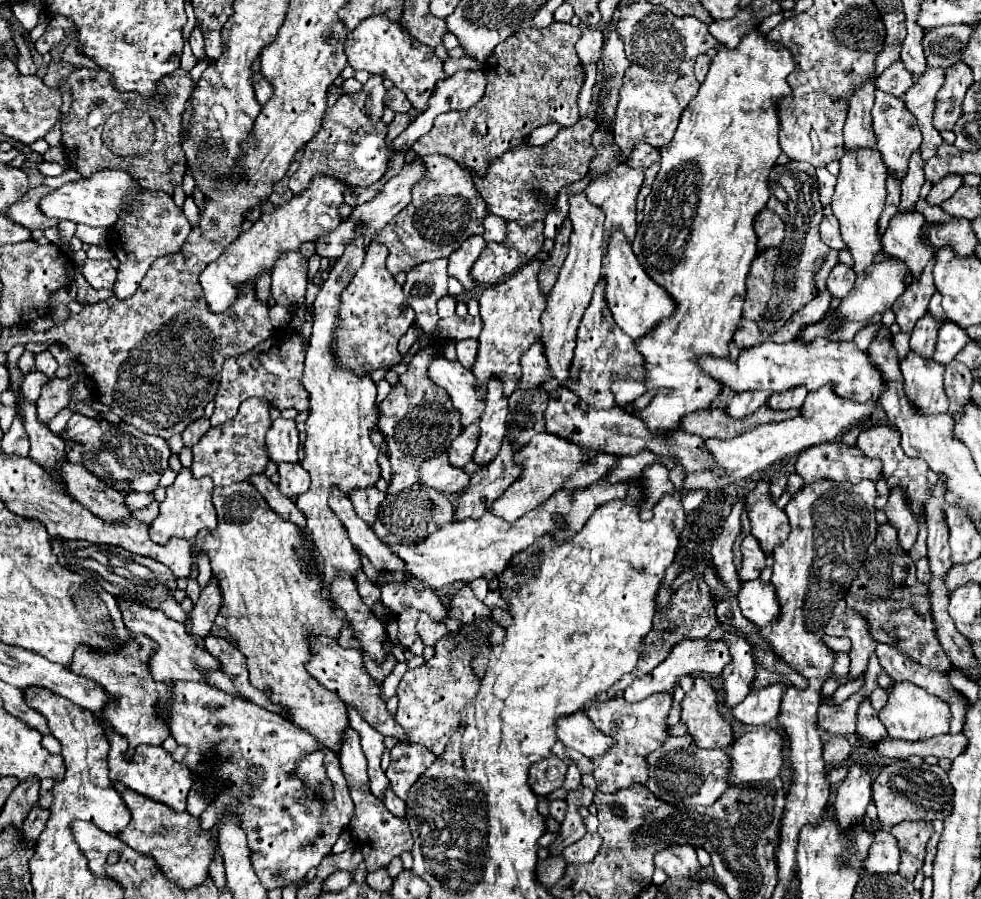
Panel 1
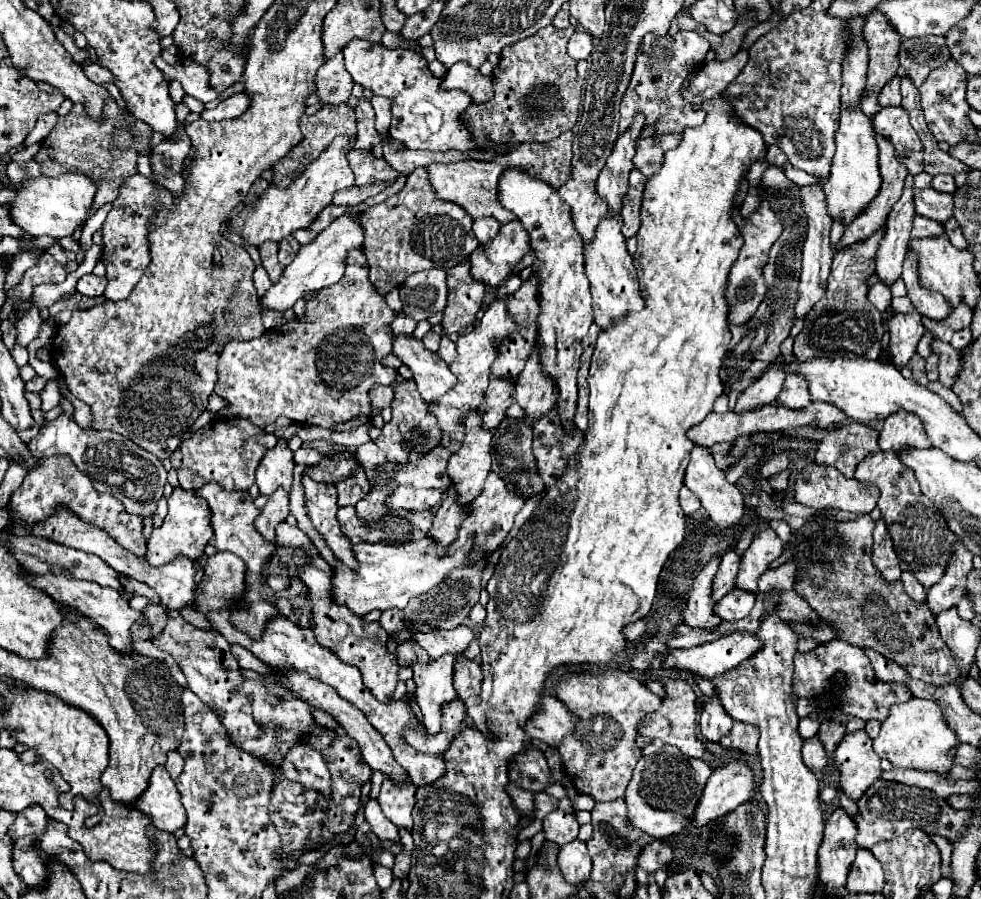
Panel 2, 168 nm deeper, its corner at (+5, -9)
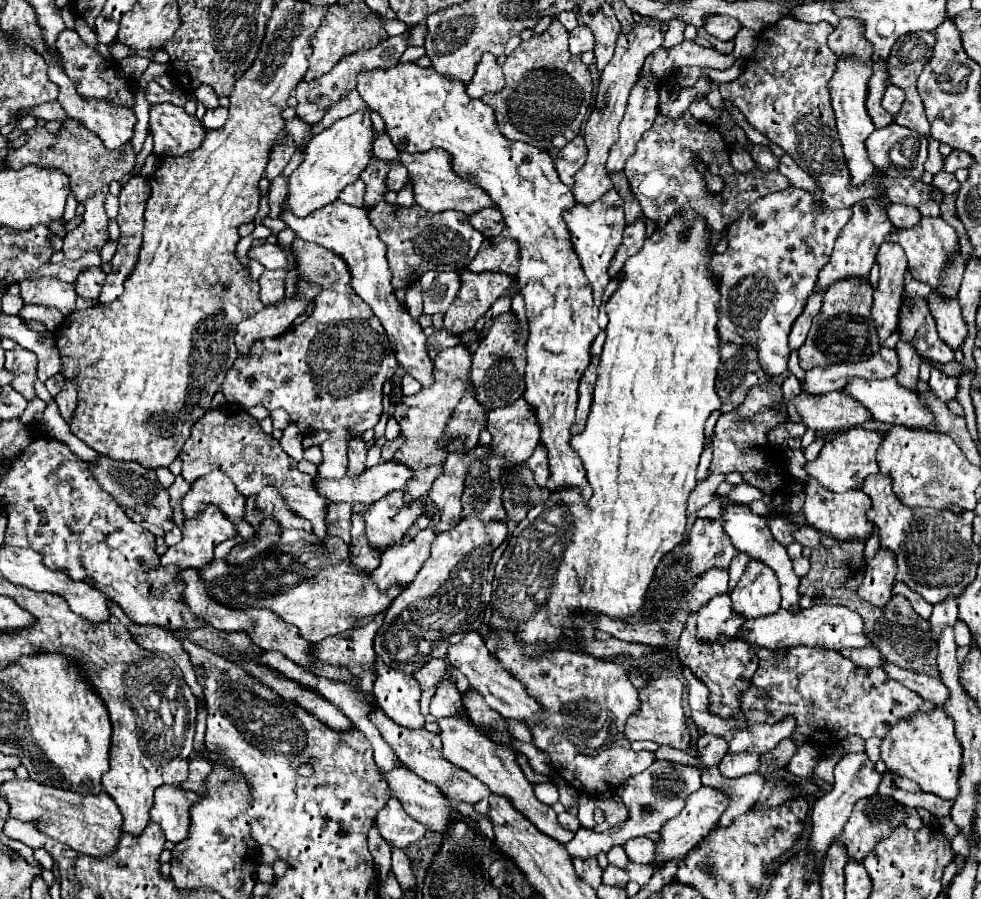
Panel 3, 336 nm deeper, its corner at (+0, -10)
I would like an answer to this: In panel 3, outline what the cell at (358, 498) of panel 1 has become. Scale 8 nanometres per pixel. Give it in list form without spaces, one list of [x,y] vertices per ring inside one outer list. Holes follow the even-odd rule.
[[[351,440],[349,444],[349,470],[347,470],[347,478],[355,478],[363,472],[365,468],[365,460],[367,460],[367,446],[361,440]]]

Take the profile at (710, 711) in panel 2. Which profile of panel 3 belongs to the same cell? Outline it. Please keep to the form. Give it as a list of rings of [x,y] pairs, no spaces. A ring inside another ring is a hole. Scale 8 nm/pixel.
[[[701,734],[697,740],[697,748],[699,748],[699,758],[705,766],[713,766],[719,764],[721,758],[727,754],[727,742],[715,734]]]

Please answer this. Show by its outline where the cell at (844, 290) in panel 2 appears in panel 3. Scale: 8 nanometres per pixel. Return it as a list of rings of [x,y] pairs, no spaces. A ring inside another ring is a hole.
[[[847,278],[847,282],[835,282],[835,286],[831,286],[831,290],[825,292],[823,308],[815,316],[815,322],[811,324],[805,344],[799,348],[801,368],[809,370],[813,366],[829,366],[829,364],[839,364],[839,362],[861,362],[863,358],[871,358],[871,354],[875,354],[875,350],[881,348],[875,322],[871,318],[871,302],[873,302],[873,288],[867,278]]]

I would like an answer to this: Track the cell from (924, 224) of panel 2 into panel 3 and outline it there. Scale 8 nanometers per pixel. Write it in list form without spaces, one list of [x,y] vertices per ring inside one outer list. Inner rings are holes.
[[[891,204],[887,208],[887,214],[891,218],[891,222],[895,226],[903,226],[903,228],[911,228],[911,226],[919,226],[921,222],[921,212],[913,206],[903,206],[903,204]]]

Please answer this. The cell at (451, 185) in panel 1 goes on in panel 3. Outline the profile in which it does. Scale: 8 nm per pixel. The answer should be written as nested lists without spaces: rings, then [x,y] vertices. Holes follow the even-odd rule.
[[[383,200],[369,210],[369,220],[387,246],[389,270],[393,274],[391,284],[395,290],[413,286],[427,270],[465,270],[485,240],[483,234],[471,226],[469,216],[455,210],[431,214],[419,204],[405,208]]]

